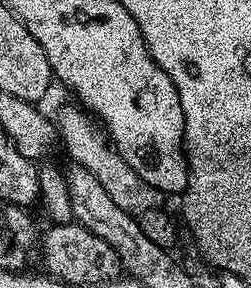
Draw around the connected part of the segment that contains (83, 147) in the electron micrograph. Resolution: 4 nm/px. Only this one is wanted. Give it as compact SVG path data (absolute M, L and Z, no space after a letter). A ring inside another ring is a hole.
M76 105L63 106L57 114L56 119L59 123L59 136L61 144L65 146L66 152L78 167L85 168L93 174L105 190L109 193L109 198L116 202L117 206L121 206L126 212L138 214L149 208L154 208L160 205L163 200L163 194L155 188L148 187L132 170L130 166L123 160L122 155L115 155L111 152L112 147L104 138L104 135L95 130L91 124L92 119ZM74 106L74 107L73 107Z

